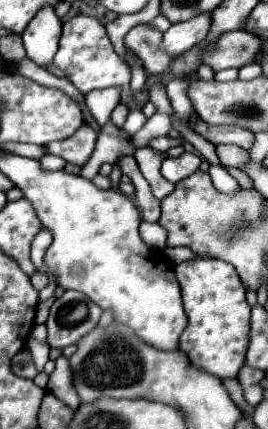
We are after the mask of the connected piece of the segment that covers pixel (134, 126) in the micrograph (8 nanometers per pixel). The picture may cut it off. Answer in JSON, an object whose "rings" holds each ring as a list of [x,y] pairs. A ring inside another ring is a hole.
{"rings":[[[130,111],[130,115],[128,115],[128,119],[126,119],[126,123],[124,123],[122,129],[124,129],[128,135],[134,135],[136,131],[142,129],[142,123],[146,123],[144,113],[142,113],[142,111]]]}

